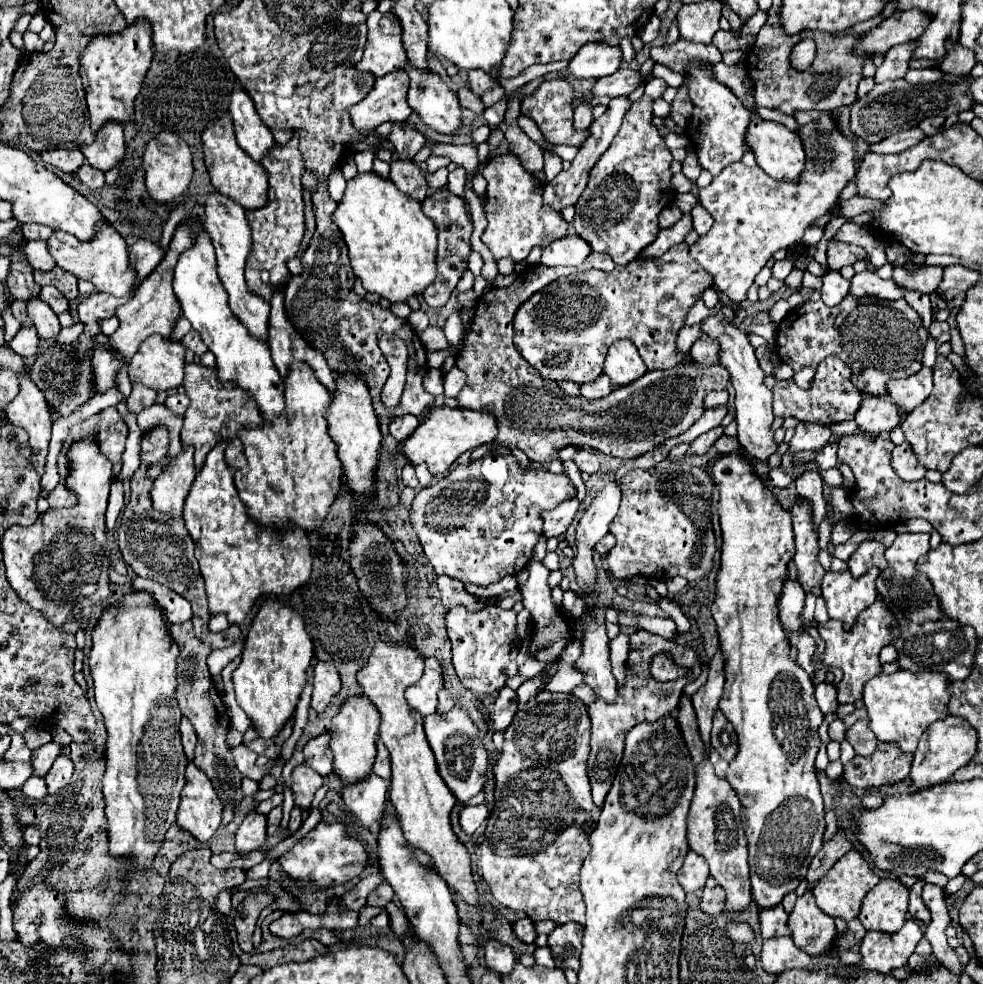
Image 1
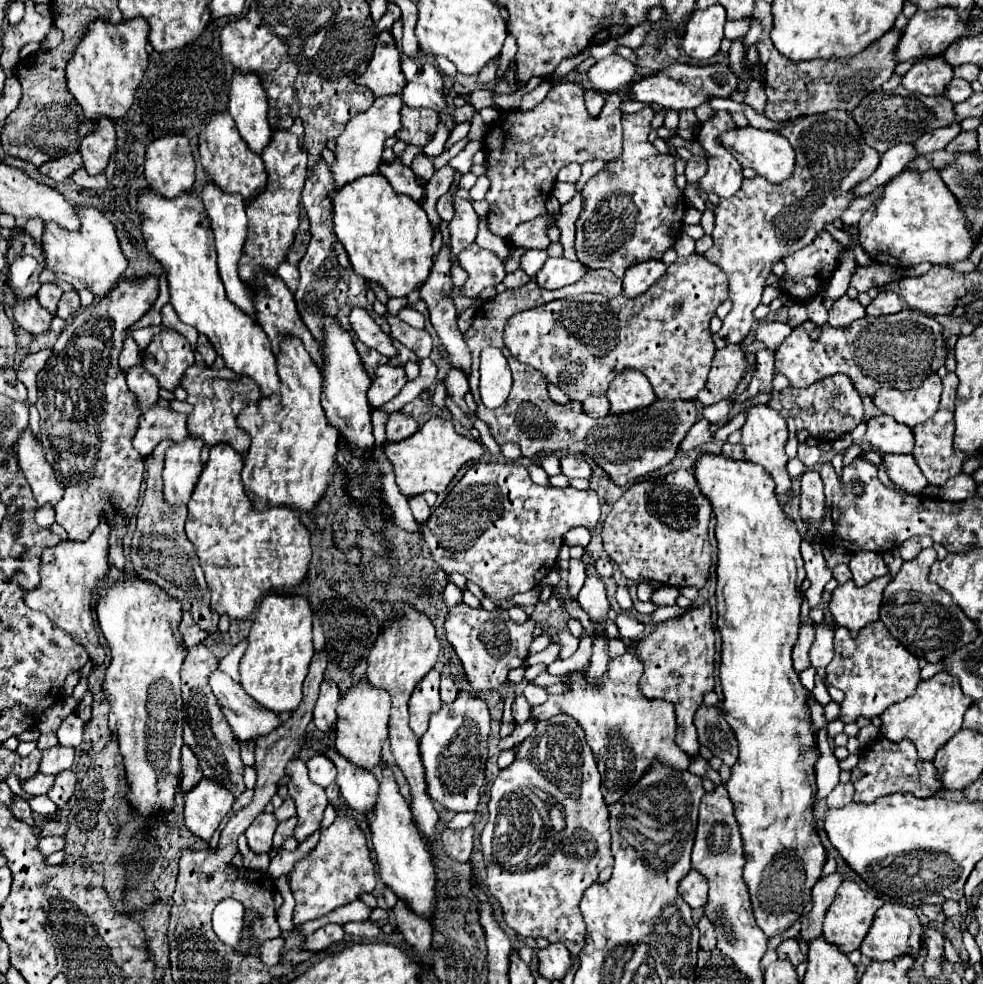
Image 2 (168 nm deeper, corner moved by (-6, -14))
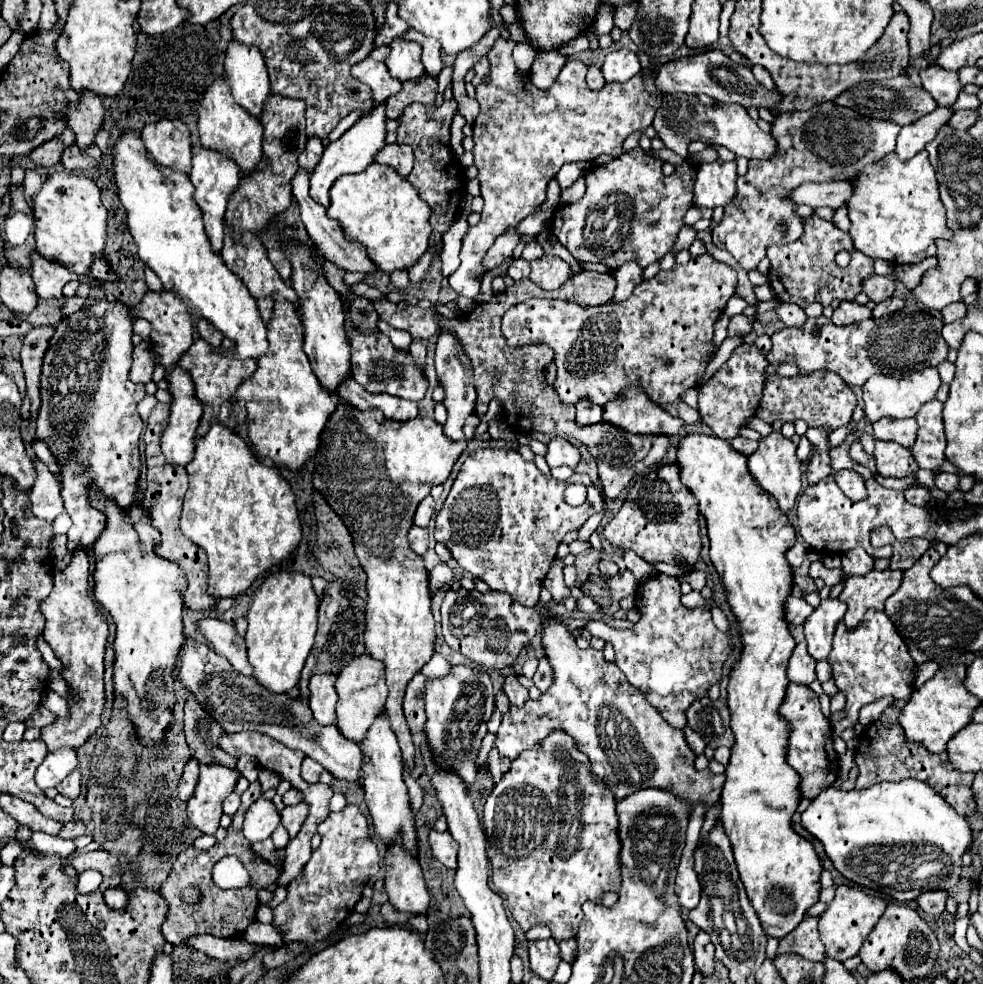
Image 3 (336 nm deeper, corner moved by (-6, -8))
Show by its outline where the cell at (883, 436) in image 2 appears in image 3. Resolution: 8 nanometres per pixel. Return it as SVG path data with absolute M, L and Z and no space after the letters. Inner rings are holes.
M882 418L874 424L874 436L878 440L898 442L904 448L912 448L912 444L916 442L916 432L918 432L918 426L914 418L906 418L906 420Z

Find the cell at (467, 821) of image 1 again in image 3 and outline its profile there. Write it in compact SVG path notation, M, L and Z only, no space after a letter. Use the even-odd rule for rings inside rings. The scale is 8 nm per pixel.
M430 832L430 846L436 856L446 868L456 868L456 840L450 836L450 832Z

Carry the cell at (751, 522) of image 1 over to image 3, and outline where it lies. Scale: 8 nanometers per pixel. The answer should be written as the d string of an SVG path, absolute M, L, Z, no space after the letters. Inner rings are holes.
M690 432L680 438L676 460L680 466L682 484L696 496L700 514L708 524L710 538L710 560L716 566L726 590L732 612L738 620L738 630L742 634L742 656L738 664L732 668L728 682L728 710L732 714L732 732L734 746L732 756L726 766L726 784L720 796L722 812L720 820L724 824L724 832L730 838L734 860L738 866L740 880L746 888L748 900L754 906L760 924L766 936L782 940L788 932L792 932L806 910L818 902L820 896L820 860L814 852L812 842L804 840L792 830L792 814L800 802L800 776L794 768L790 768L784 760L786 744L788 744L788 724L778 714L778 706L784 700L788 676L786 664L794 650L794 638L788 632L788 622L784 620L784 600L790 596L792 588L792 568L786 560L786 550L796 542L796 532L786 514L780 512L774 498L762 494L758 484L748 472L746 458L732 450L732 446L716 436Z

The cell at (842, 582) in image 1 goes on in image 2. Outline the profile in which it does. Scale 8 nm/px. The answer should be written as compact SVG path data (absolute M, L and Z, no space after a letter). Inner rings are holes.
M882 576L874 578L862 588L858 588L852 580L838 586L832 592L832 600L828 604L828 610L832 612L838 626L846 626L850 630L850 636L856 638L856 634L866 624L876 622L882 602L882 590L890 580L892 576Z

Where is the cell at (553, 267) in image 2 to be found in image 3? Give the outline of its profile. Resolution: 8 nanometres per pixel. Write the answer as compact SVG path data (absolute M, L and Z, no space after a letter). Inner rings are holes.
M542 256L538 260L532 260L530 266L530 280L542 290L556 290L572 276L570 266L556 256Z

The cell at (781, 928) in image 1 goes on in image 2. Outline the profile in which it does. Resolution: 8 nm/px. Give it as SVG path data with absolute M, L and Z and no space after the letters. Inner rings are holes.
M796 938L784 940L784 942L776 948L776 954L778 954L778 958L790 960L794 966L804 960L804 956L802 956L802 952L800 952L800 948L798 948L798 940L796 940Z

